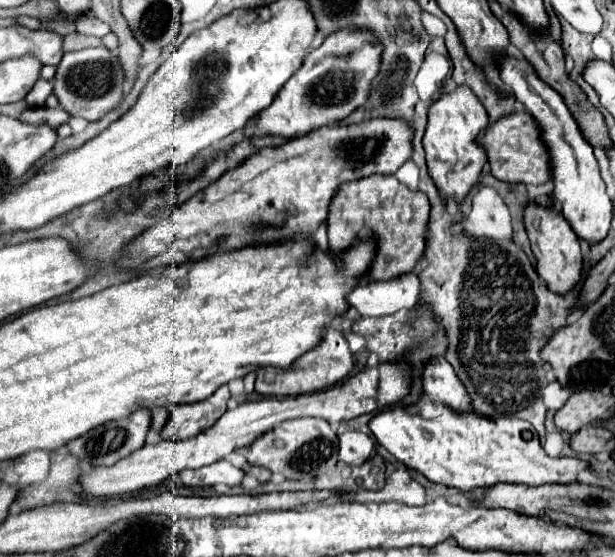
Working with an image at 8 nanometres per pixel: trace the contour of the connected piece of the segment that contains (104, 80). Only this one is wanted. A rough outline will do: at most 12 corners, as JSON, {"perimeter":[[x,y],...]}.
{"perimeter":[[105,46],[67,52],[53,94],[95,122],[121,102],[125,74]]}

